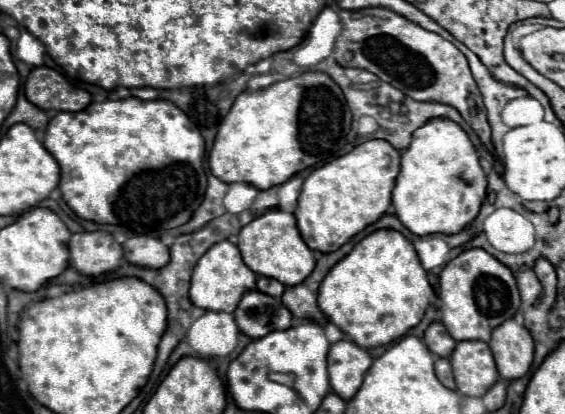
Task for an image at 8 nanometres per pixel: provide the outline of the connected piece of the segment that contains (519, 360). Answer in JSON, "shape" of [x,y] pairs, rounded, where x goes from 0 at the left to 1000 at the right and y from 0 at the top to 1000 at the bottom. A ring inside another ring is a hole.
{"shape":[[[894,773],[894,783],[883,783],[865,821],[880,894],[890,913],[908,918],[933,903],[943,874],[947,829],[936,807],[936,797],[904,773]]]}

